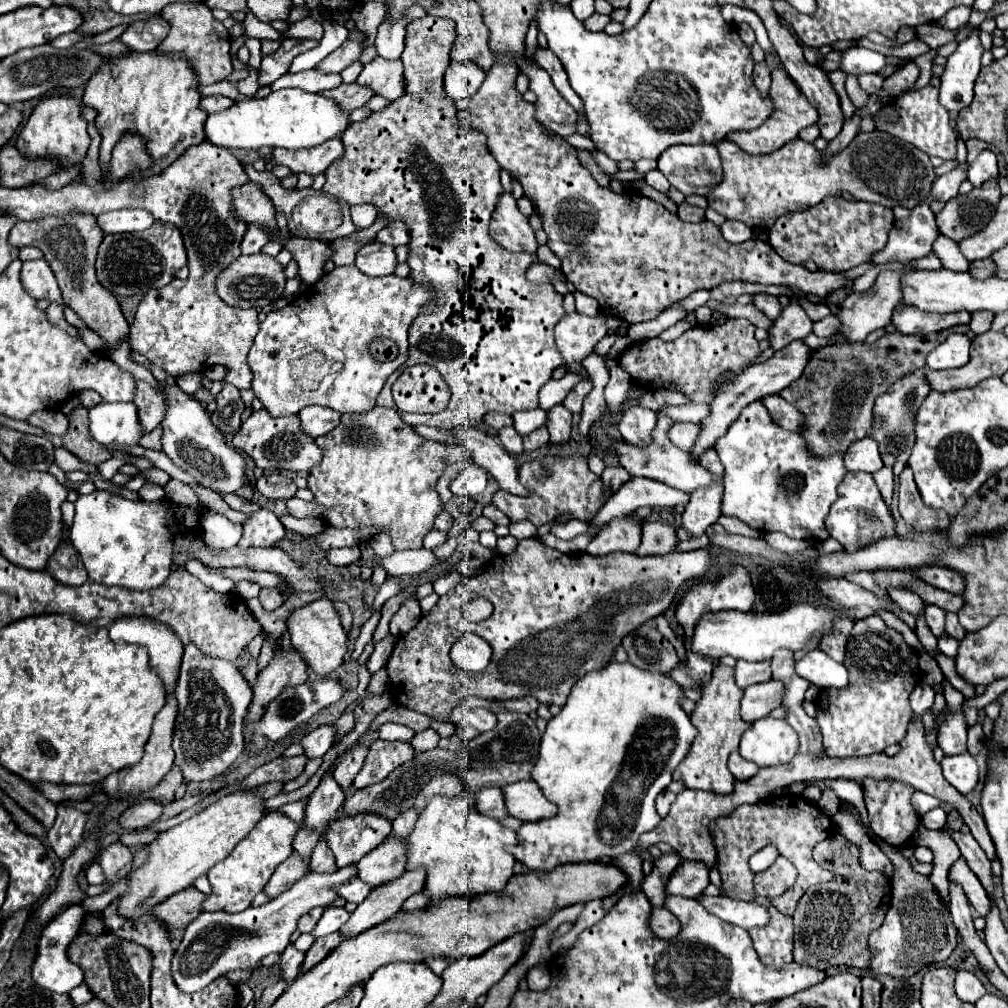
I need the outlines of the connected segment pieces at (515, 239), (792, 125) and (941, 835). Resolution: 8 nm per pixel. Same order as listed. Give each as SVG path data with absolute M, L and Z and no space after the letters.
M503 192L497 210L493 212L489 234L493 234L493 240L509 252L529 252L537 256L539 244L535 232L529 226L529 220L517 210L515 198L509 192Z
M777 68L771 72L771 88L769 98L773 98L773 116L761 124L761 128L753 132L735 132L733 136L725 136L731 142L735 142L739 148L743 148L747 154L769 154L773 150L779 150L785 142L797 138L799 130L815 124L819 120L817 110L807 102L803 92L797 88L797 84L789 78L789 74L783 68Z
M919 828L917 844L927 846L933 852L933 872L929 874L929 880L933 880L933 886L937 888L937 892L941 892L941 898L945 900L947 906L949 904L947 872L953 860L961 856L959 848L945 830L927 830L927 828Z

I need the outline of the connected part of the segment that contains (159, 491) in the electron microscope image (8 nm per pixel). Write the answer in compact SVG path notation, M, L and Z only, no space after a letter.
M147 482L147 484L139 490L139 496L141 496L145 502L157 502L157 500L163 500L163 498L165 498L165 490L163 490L159 484Z

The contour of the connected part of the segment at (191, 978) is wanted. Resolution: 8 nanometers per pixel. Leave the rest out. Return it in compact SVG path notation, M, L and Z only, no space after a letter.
M355 866L339 868L333 874L315 874L309 872L305 878L301 878L297 884L293 884L287 892L281 896L269 900L263 906L249 906L243 912L227 914L227 912L203 912L199 914L185 930L185 936L173 956L173 968L171 976L175 986L181 992L199 992L203 990L211 980L223 976L231 970L253 970L261 964L261 958L277 952L281 954L287 944L289 936L297 930L297 920L301 914L307 914L315 906L327 906L331 904L337 894L333 888L337 884L347 882L349 878L357 876Z

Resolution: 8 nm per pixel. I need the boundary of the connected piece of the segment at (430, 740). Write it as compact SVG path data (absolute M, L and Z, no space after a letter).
M431 728L423 730L423 732L417 732L411 740L411 746L415 752L427 752L427 750L433 750L435 746L439 744L439 734Z

